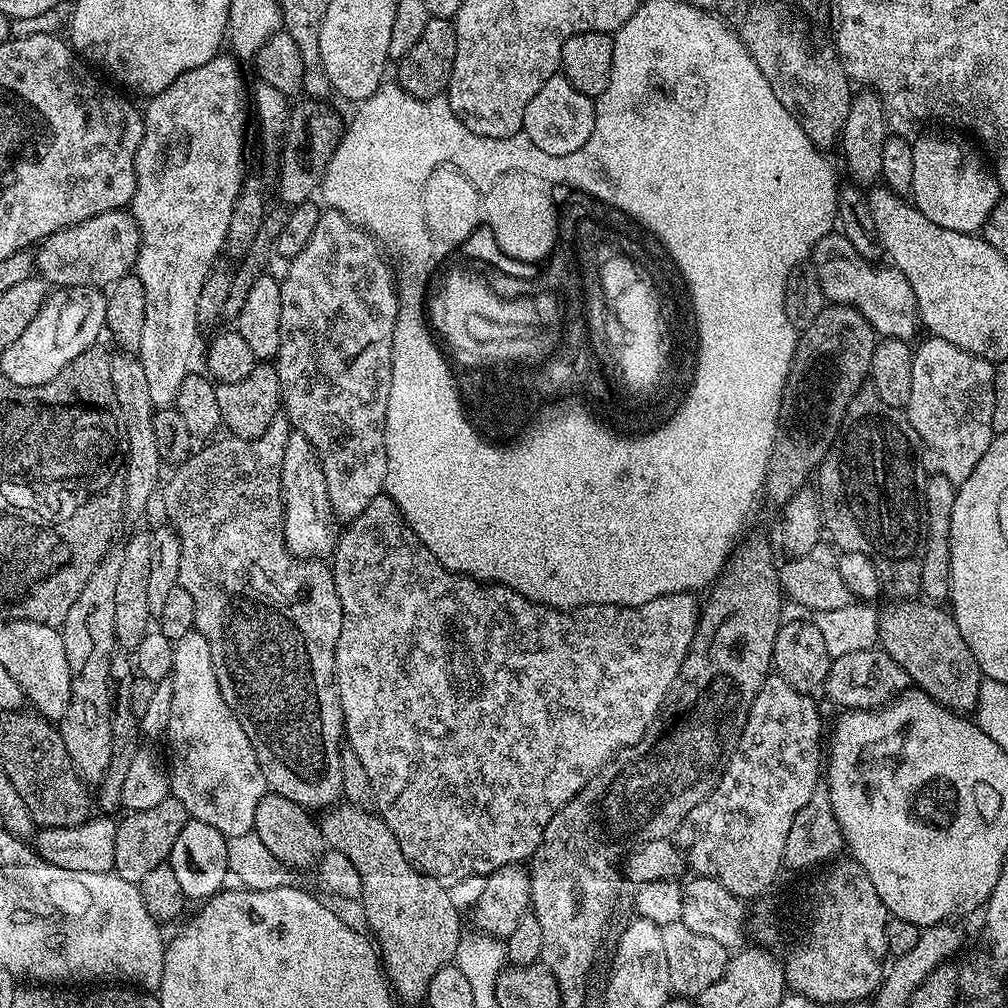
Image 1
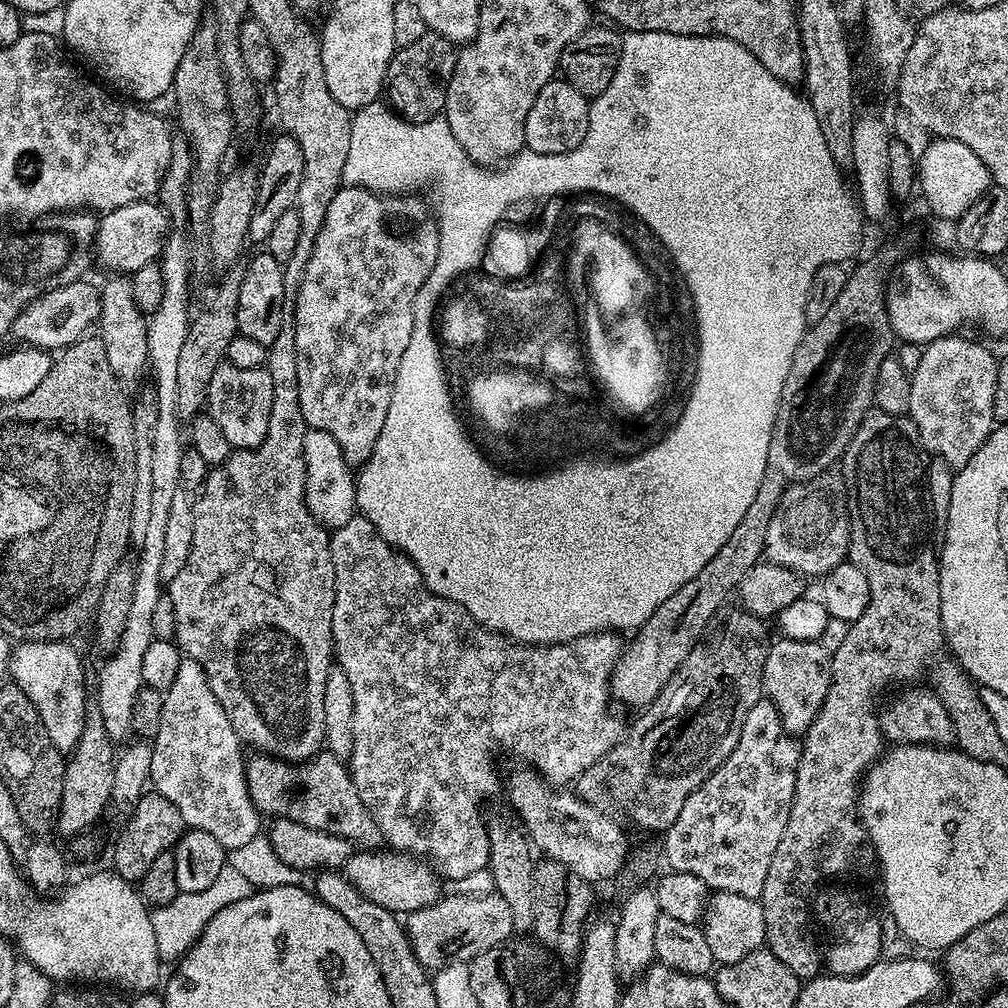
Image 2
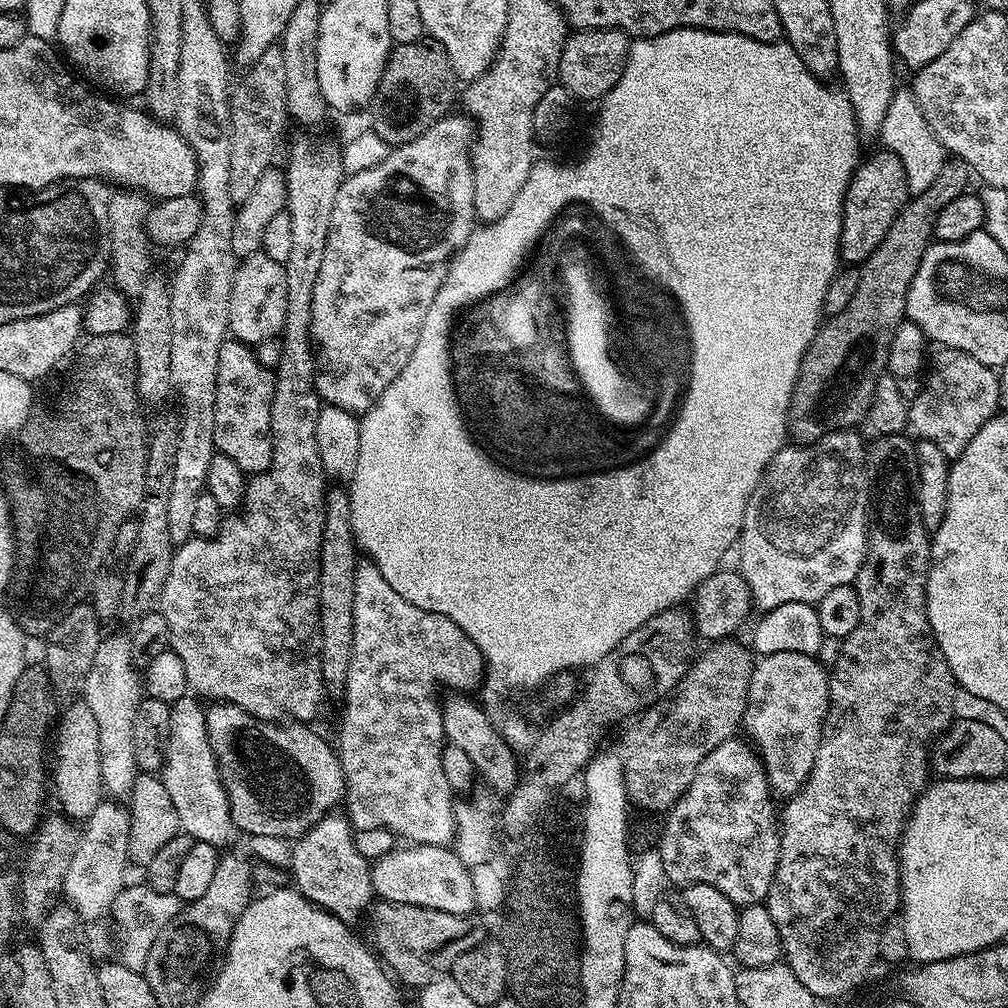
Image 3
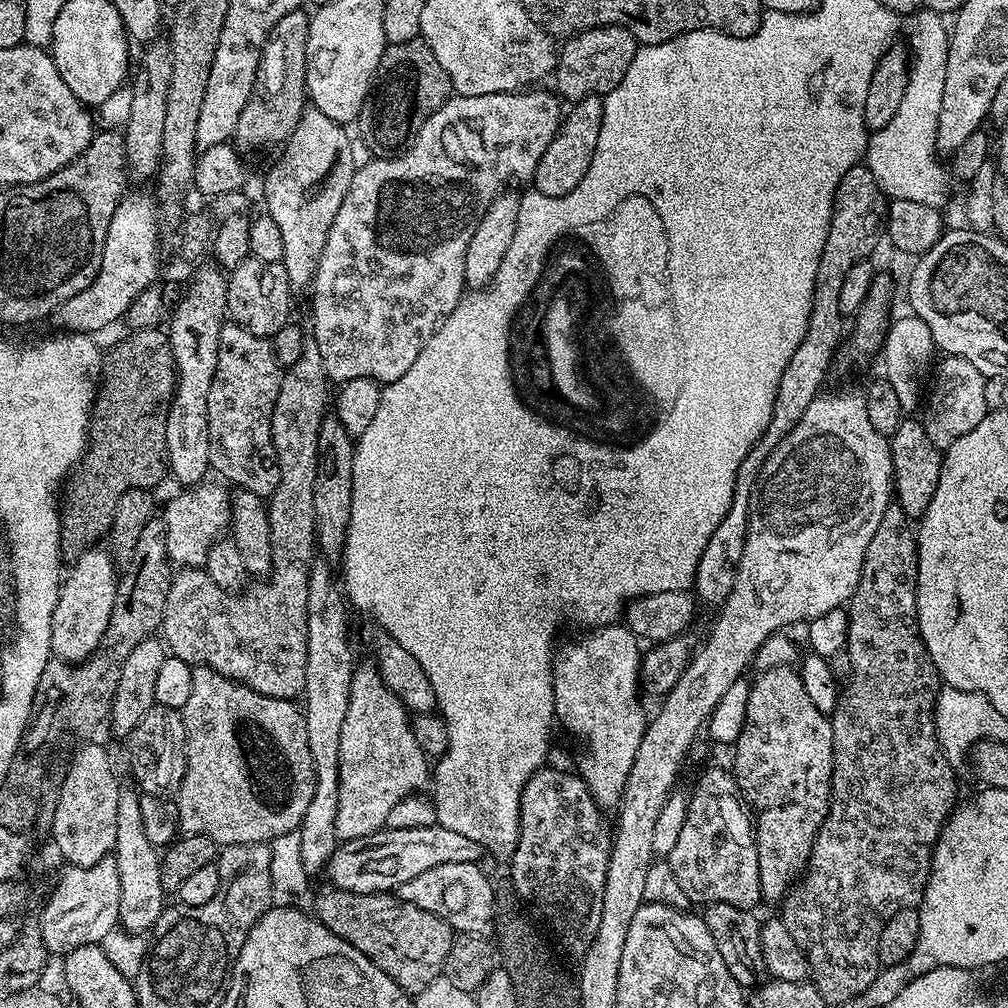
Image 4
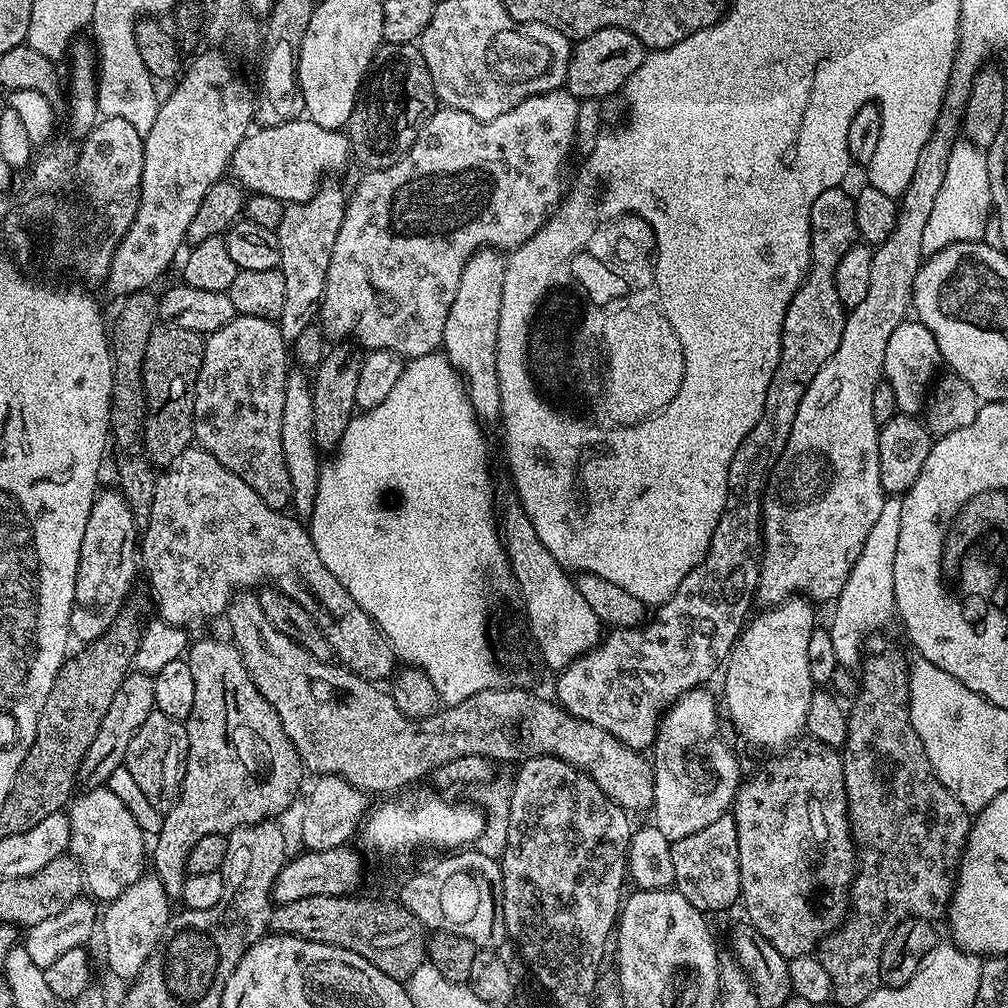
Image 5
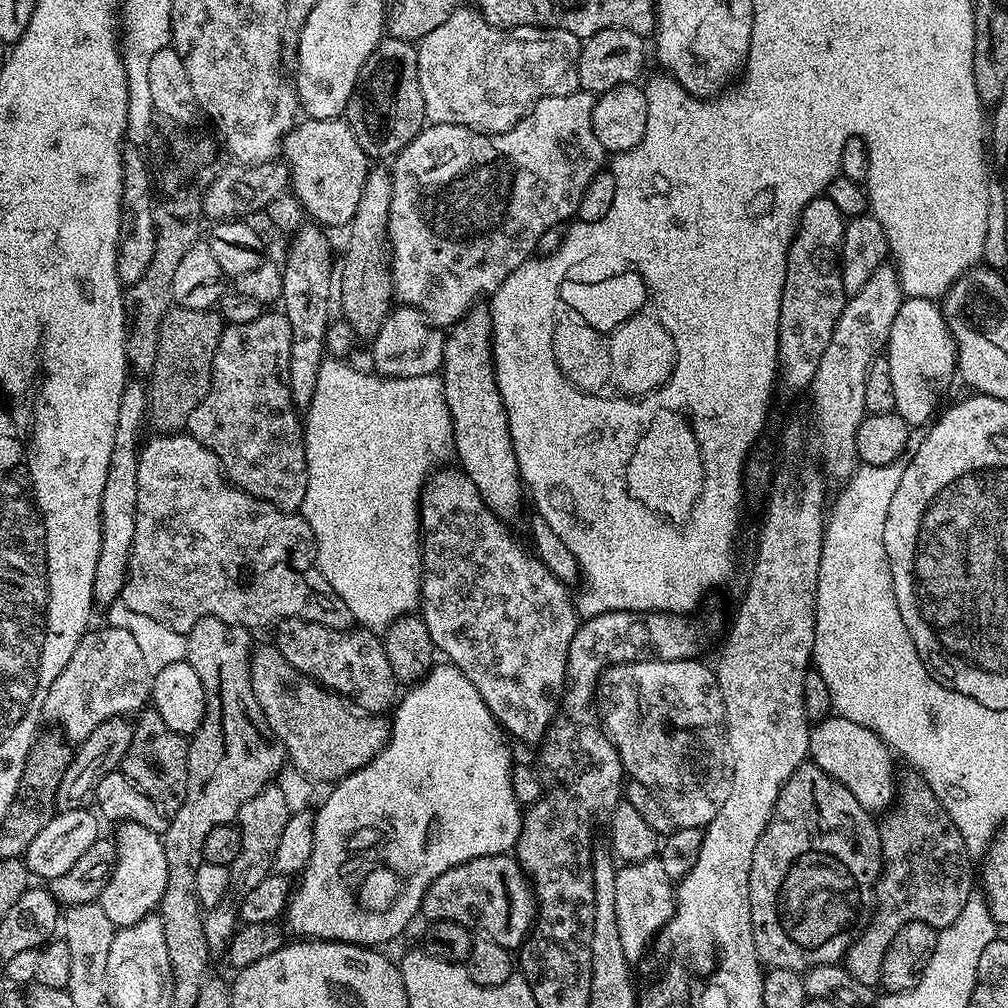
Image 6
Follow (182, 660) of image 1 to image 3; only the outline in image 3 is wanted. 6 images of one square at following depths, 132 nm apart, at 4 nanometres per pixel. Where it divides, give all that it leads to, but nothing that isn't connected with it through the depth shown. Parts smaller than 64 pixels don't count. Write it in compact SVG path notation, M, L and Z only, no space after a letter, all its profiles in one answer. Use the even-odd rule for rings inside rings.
M198 705L188 708L188 721L173 719L168 735L168 745L164 748L162 779L166 794L174 801L174 810L178 810L178 822L181 829L191 836L193 841L201 840L217 850L224 850L238 837L236 823L230 814L230 802L220 781L220 771L216 765L216 755L208 741L208 731L204 725L204 712Z

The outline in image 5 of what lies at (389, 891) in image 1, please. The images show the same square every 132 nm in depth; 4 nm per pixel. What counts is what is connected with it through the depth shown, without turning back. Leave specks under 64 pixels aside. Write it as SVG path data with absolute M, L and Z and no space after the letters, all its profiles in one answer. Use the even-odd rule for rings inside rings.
M193 639L186 653L190 675L194 677L194 706L186 721L188 761L184 767L180 797L174 807L164 813L162 830L155 837L156 845L150 848L151 867L152 864L156 867L153 868L154 874L162 882L169 898L179 898L182 894L184 880L189 875L190 850L198 838L206 838L206 834L227 834L243 824L279 817L280 812L301 795L300 783L306 777L298 750L292 745L286 730L282 730L278 714L270 702L262 698L258 686L254 686L236 645L224 640Z

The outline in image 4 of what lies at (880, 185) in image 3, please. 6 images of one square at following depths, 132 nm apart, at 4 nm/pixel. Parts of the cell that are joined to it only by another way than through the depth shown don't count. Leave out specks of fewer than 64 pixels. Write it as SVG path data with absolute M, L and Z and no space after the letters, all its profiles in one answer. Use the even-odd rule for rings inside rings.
M867 166L846 170L846 174L842 174L842 182L838 182L836 187L826 246L822 246L822 258L818 258L810 322L806 326L804 340L798 350L794 350L794 358L786 362L782 382L778 382L778 394L774 394L774 410L770 414L766 430L738 466L730 510L726 510L726 518L718 522L718 530L710 534L710 542L706 542L706 550L702 550L694 581L694 596L697 601L705 600L708 604L720 606L728 599L730 590L734 590L734 578L738 562L742 558L742 546L746 546L748 507L752 492L756 489L756 478L760 475L768 455L778 447L782 438L786 438L786 434L790 434L790 430L794 430L794 426L798 426L802 414L806 414L807 408L810 407L810 402L814 402L814 398L821 395L823 388L820 387L824 384L824 375L827 374L836 352L838 356L838 349L846 336L846 318L838 310L842 282L851 268L873 255L871 252L875 250L876 243L882 240L885 228L886 197L872 171Z

